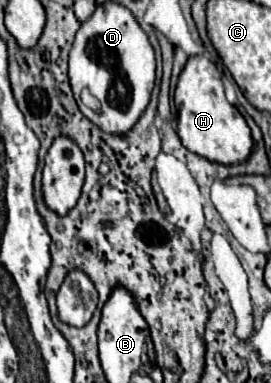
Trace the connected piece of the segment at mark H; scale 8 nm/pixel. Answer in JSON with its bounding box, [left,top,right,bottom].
[174,54,252,164]

